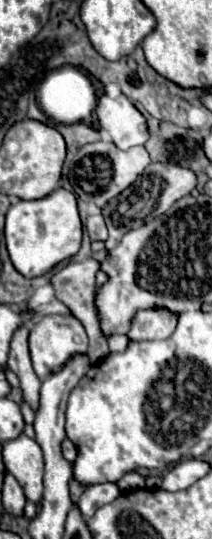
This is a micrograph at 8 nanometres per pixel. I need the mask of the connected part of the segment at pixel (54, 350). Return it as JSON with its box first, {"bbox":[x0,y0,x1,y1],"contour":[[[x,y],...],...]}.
{"bbox":[30,316,88,380],"contour":[[[44,316],[30,330],[30,356],[34,364],[34,372],[40,380],[46,380],[50,374],[58,372],[70,358],[78,354],[86,354],[88,336],[84,326],[74,316]]]}

